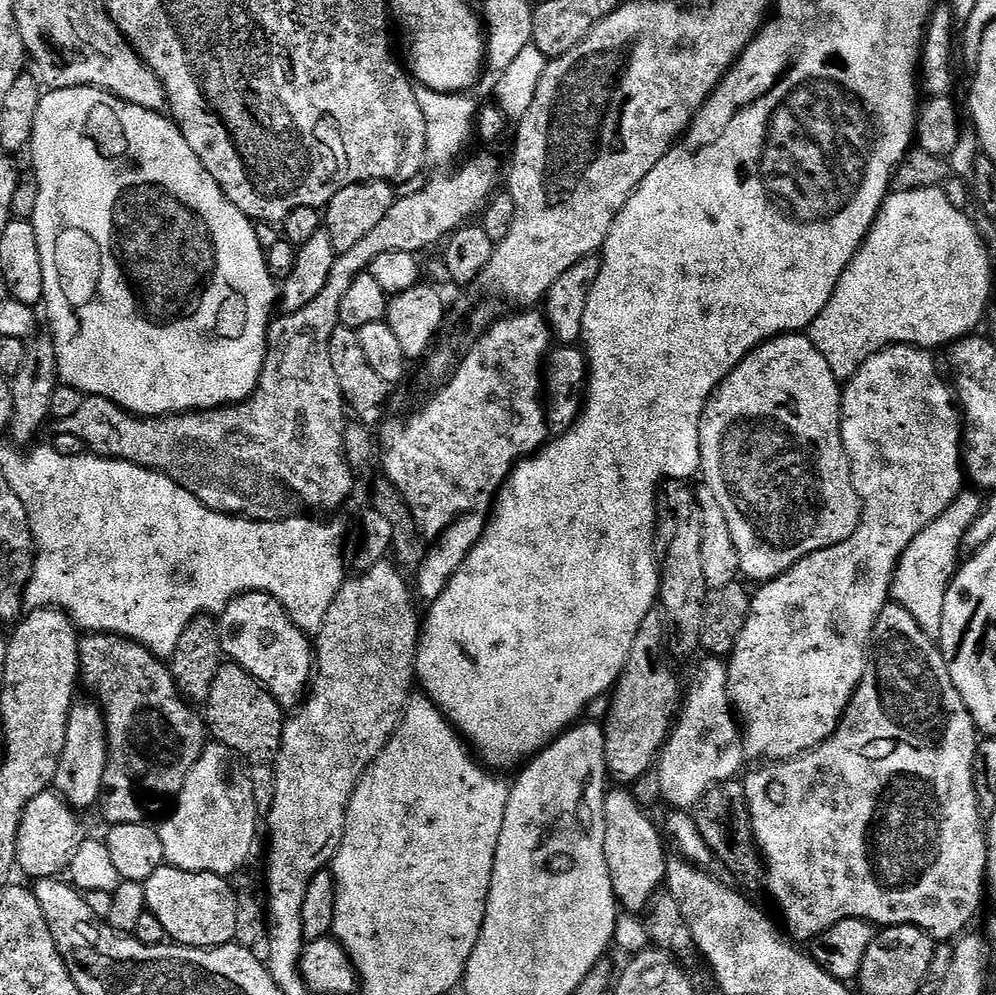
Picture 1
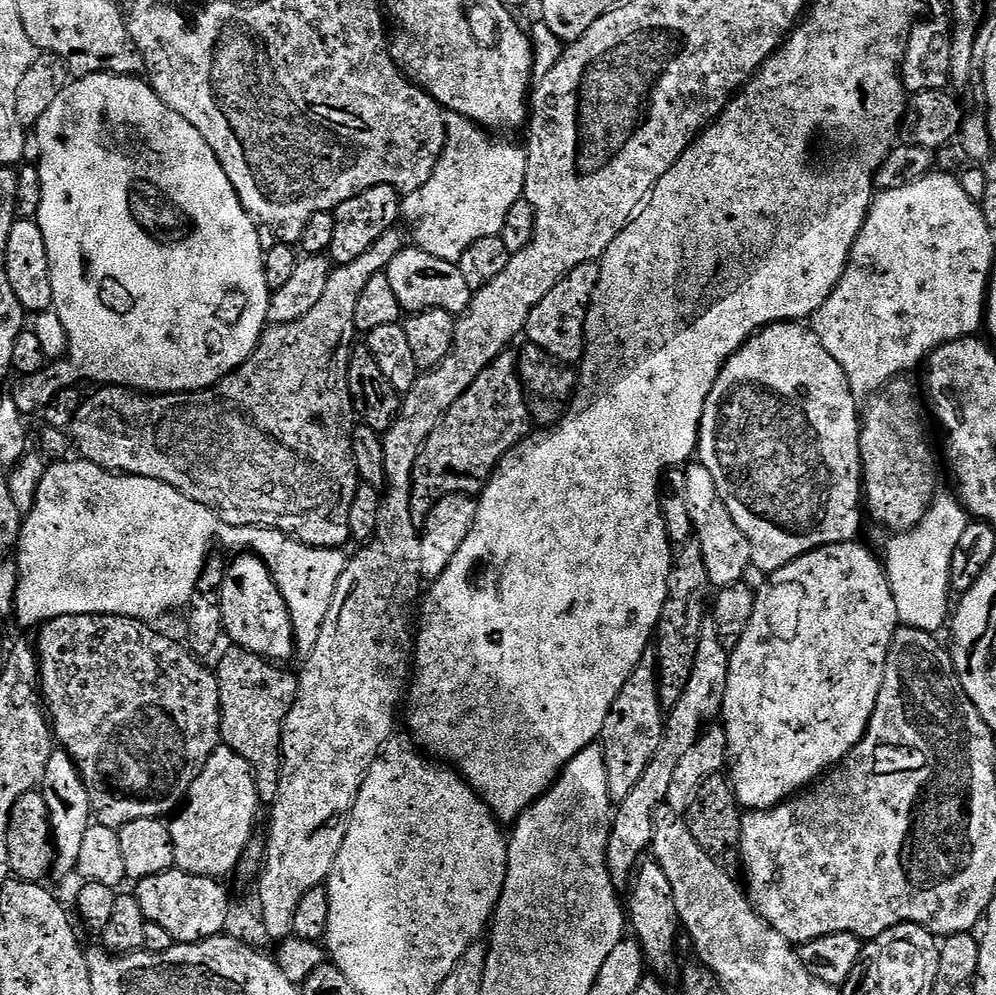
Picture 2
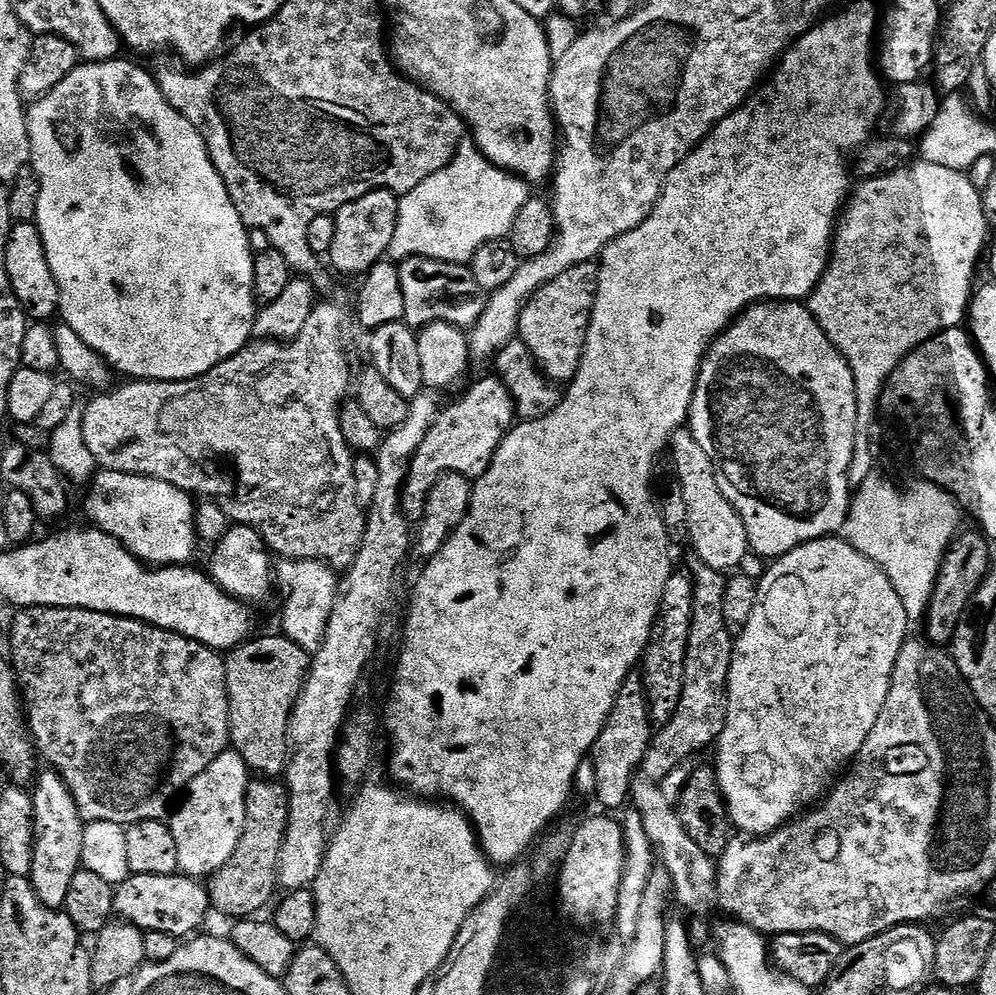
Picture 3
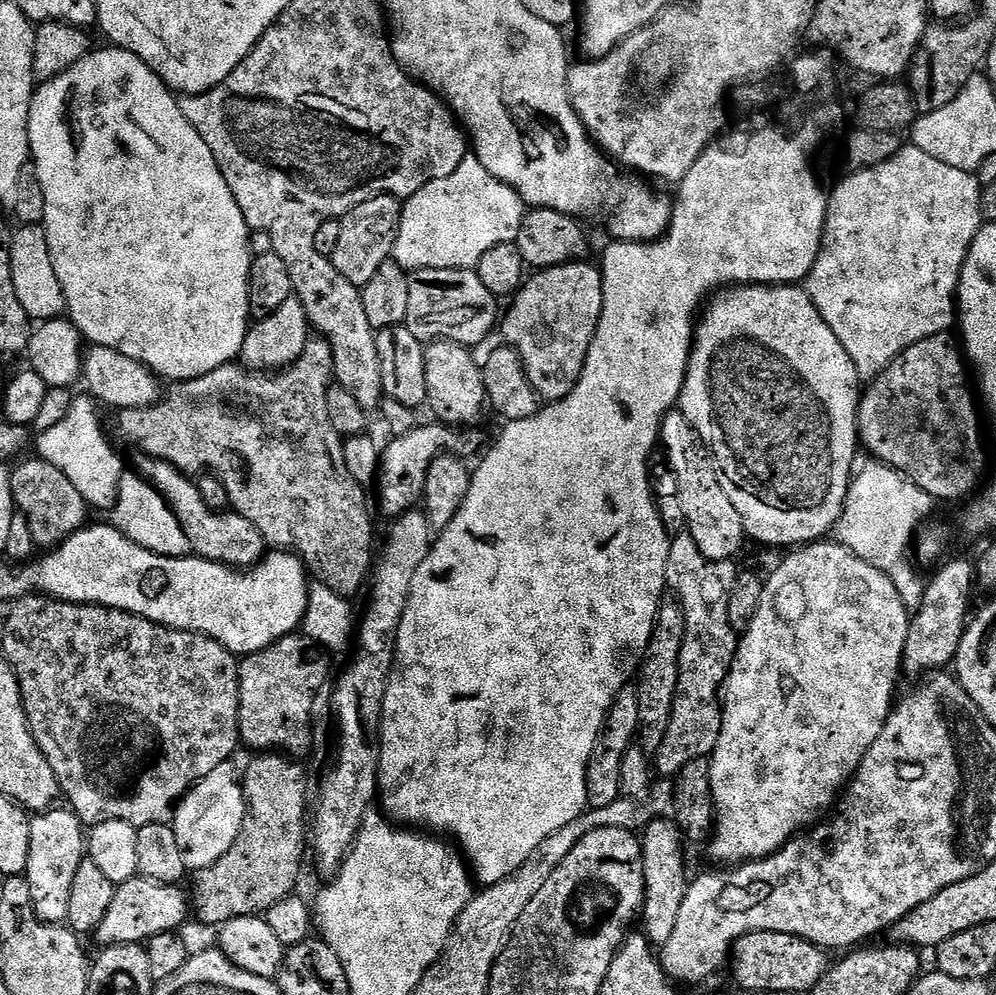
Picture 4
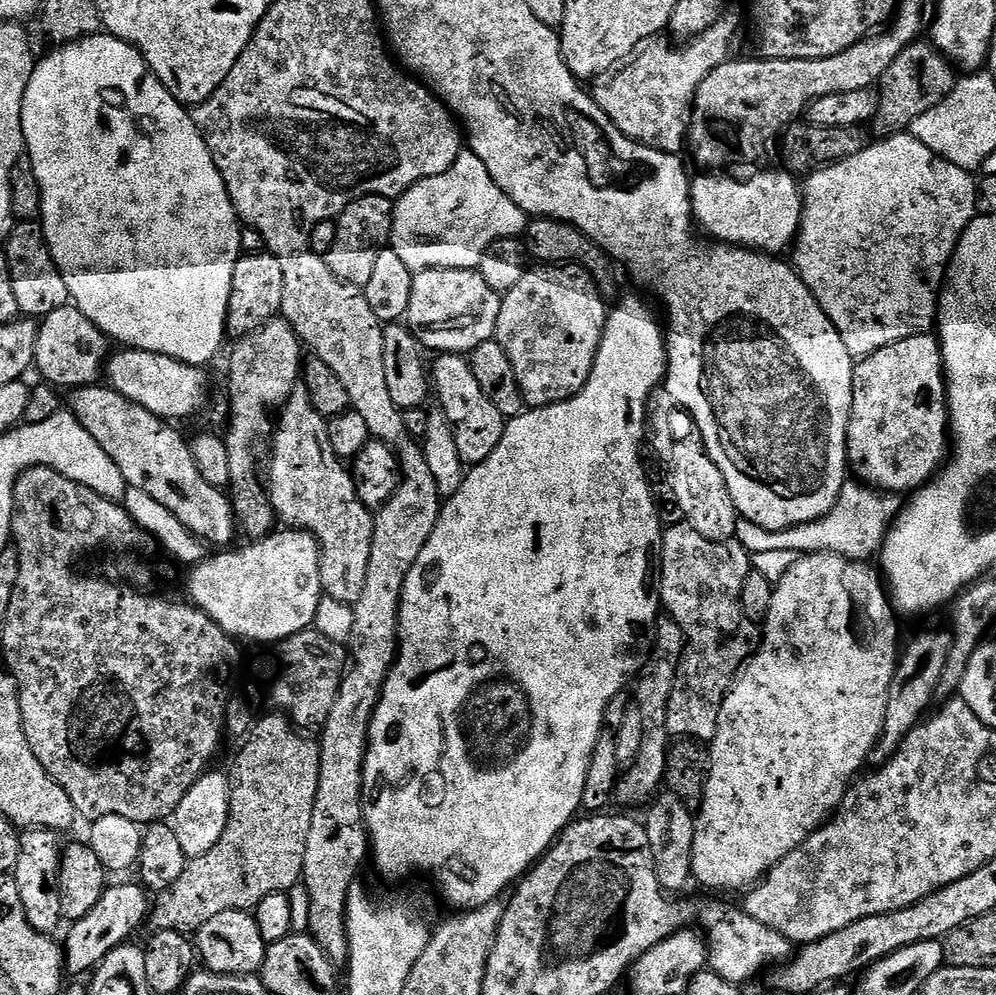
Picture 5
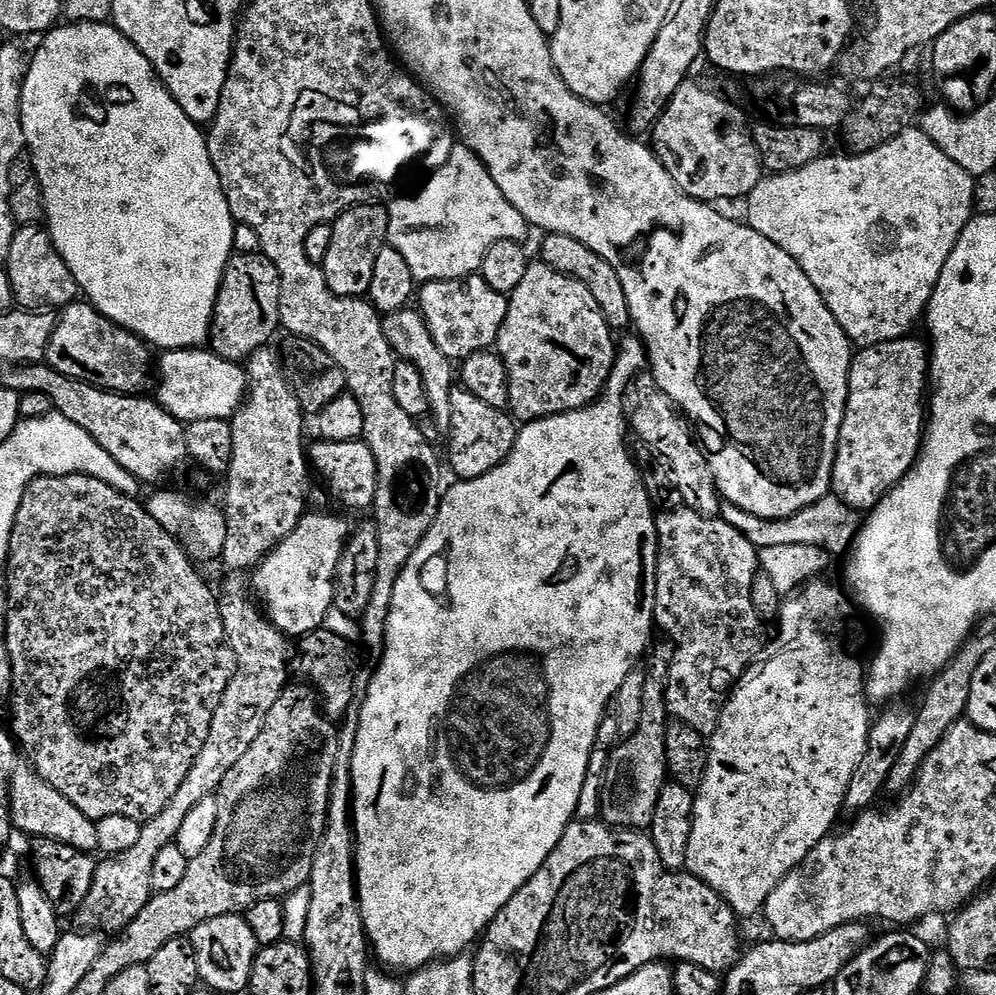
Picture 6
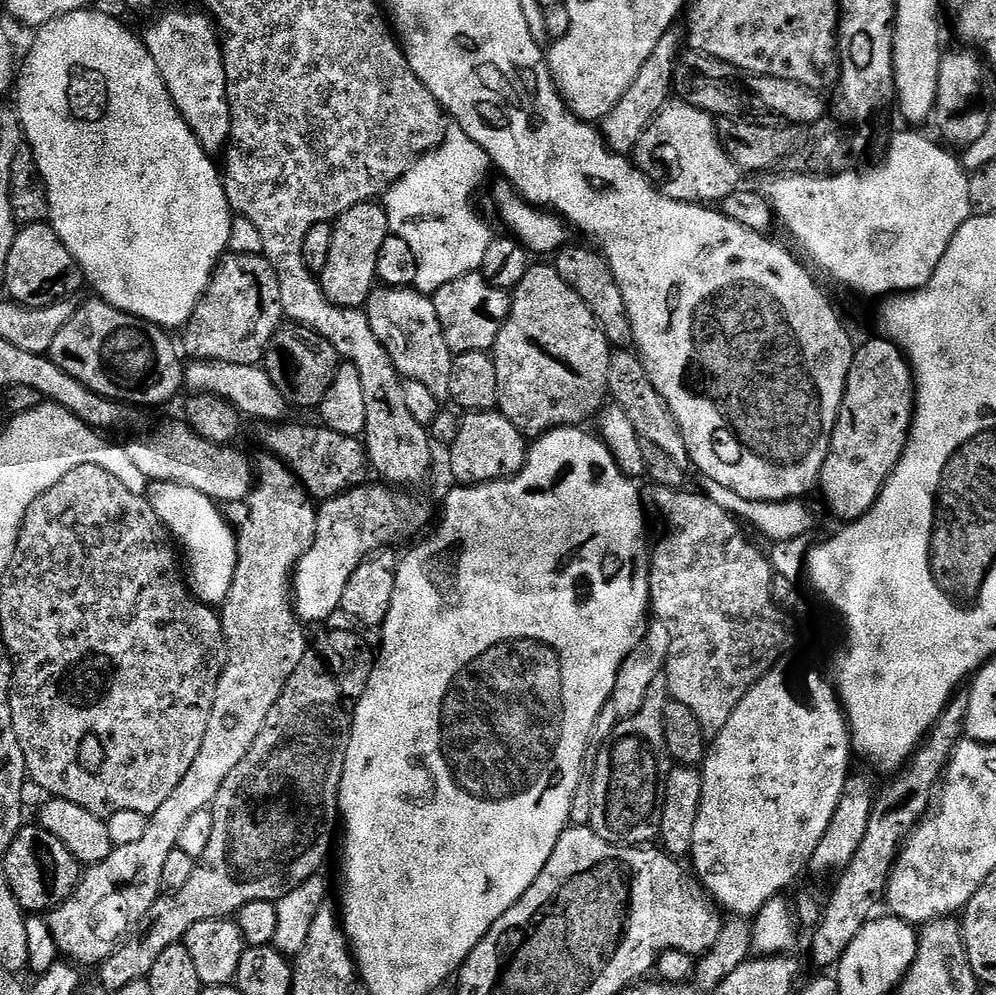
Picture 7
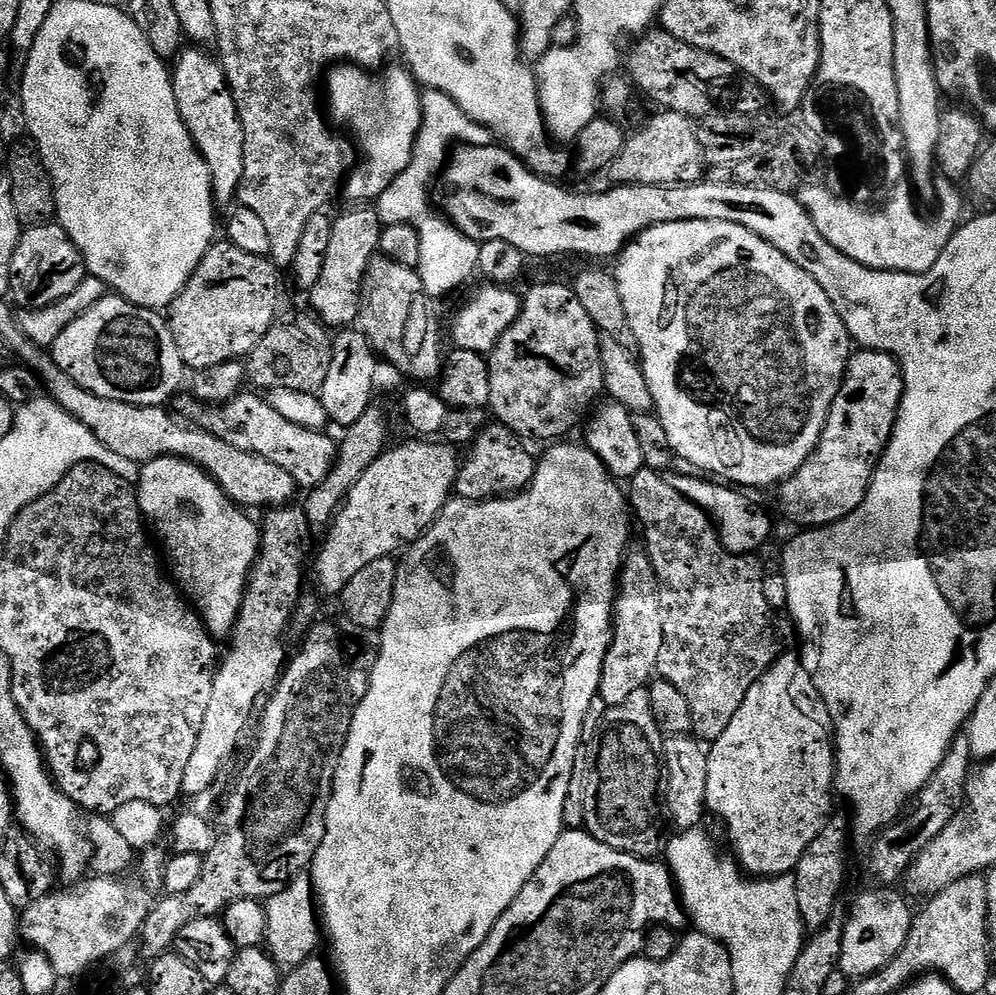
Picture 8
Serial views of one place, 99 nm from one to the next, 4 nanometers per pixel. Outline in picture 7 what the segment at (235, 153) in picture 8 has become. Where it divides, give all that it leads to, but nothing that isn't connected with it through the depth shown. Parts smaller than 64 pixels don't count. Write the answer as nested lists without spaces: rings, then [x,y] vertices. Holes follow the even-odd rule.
[[[168,12],[142,32],[142,39],[162,74],[162,82],[166,82],[174,106],[205,152],[216,158],[230,143],[232,119],[220,34],[211,15],[200,12]]]

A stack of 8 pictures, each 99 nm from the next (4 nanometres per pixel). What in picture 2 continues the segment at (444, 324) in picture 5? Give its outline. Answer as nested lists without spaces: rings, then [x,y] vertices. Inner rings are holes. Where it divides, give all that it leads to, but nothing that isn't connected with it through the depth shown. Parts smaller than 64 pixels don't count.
[[[404,246],[395,254],[388,264],[386,274],[401,309],[408,314],[426,310],[446,310],[459,314],[468,309],[474,295],[474,290],[466,282],[459,263],[451,264],[442,258],[434,258],[434,254],[426,254],[415,246]]]

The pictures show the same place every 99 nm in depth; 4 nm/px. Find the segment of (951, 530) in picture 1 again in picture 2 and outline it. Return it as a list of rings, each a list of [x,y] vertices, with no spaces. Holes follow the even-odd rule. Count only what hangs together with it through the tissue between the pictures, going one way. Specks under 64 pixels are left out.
[[[937,495],[936,499],[928,505],[926,514],[920,523],[913,528],[906,528],[892,534],[888,545],[882,551],[884,571],[888,574],[890,590],[894,594],[894,606],[898,606],[898,618],[905,628],[917,628],[923,632],[939,633],[939,628],[949,623],[950,604],[948,608],[948,595],[954,592],[952,583],[952,559],[958,542],[962,542],[962,534],[966,534],[970,523],[970,513],[955,495]]]

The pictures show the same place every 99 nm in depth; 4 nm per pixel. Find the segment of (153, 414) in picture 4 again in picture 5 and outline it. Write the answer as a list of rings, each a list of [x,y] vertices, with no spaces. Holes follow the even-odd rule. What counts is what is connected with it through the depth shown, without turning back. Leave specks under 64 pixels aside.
[[[303,386],[292,391],[288,403],[278,412],[278,423],[271,437],[272,461],[266,472],[266,491],[268,501],[272,503],[277,517],[284,520],[285,525],[296,526],[300,520],[300,508],[305,508],[304,516],[312,520],[310,531],[320,544],[320,577],[324,587],[324,596],[339,604],[354,605],[358,602],[362,589],[366,587],[366,570],[370,567],[370,546],[376,525],[373,513],[368,511],[356,493],[356,482],[351,471],[346,469],[345,461],[334,454],[334,446],[330,446],[328,420],[310,402],[310,394]]]

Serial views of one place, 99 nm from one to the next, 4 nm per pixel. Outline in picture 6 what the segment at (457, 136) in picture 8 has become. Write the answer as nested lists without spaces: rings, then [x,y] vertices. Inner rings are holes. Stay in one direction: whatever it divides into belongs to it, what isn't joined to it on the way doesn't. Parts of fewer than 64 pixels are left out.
[[[467,146],[453,147],[448,161],[441,168],[435,169],[429,176],[432,177],[413,196],[400,196],[393,204],[387,205],[388,244],[394,250],[398,250],[398,254],[402,254],[402,258],[406,258],[406,263],[410,265],[410,274],[414,274],[414,278],[421,285],[429,284],[435,280],[457,280],[463,276],[475,276],[482,266],[482,258],[486,258],[486,250],[490,250],[490,246],[494,246],[494,242],[502,242],[503,240],[527,241],[528,232],[530,233],[528,220],[522,218],[522,214],[518,214],[518,210],[514,210],[514,206],[510,206],[510,202],[506,202],[506,194],[502,194],[502,190],[498,190],[498,185],[494,183],[494,178],[490,178],[486,166]]]

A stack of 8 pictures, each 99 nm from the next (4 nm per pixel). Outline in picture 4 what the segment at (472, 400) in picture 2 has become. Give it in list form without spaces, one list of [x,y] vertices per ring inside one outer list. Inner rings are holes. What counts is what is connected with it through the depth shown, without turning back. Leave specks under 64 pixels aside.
[[[444,422],[435,423],[417,426],[412,432],[401,436],[392,436],[389,444],[383,445],[380,454],[378,489],[380,488],[380,508],[388,518],[413,511],[423,501],[427,471],[436,458],[445,454],[464,454],[472,444],[470,437],[460,433],[463,431]]]

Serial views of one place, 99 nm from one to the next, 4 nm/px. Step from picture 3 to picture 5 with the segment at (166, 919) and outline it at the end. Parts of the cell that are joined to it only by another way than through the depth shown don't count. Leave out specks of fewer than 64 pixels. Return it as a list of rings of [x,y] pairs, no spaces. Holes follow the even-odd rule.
[[[139,883],[116,884],[105,887],[104,896],[86,914],[86,918],[75,921],[68,932],[68,941],[63,941],[64,962],[69,973],[91,973],[119,944],[131,941],[136,928],[140,928],[150,916],[150,896]]]

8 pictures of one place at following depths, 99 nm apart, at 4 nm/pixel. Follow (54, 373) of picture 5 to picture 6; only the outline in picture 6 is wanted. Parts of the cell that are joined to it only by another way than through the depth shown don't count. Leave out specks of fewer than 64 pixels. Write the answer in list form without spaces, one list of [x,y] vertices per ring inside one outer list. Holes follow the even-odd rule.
[[[73,302],[59,313],[56,329],[48,343],[47,364],[54,370],[58,370],[58,374],[66,374],[75,380],[104,388],[107,392],[143,393],[144,387],[148,384],[148,375],[154,372],[153,349],[130,330],[118,326],[112,320],[107,320],[97,308],[92,307],[91,303],[80,303]]]

